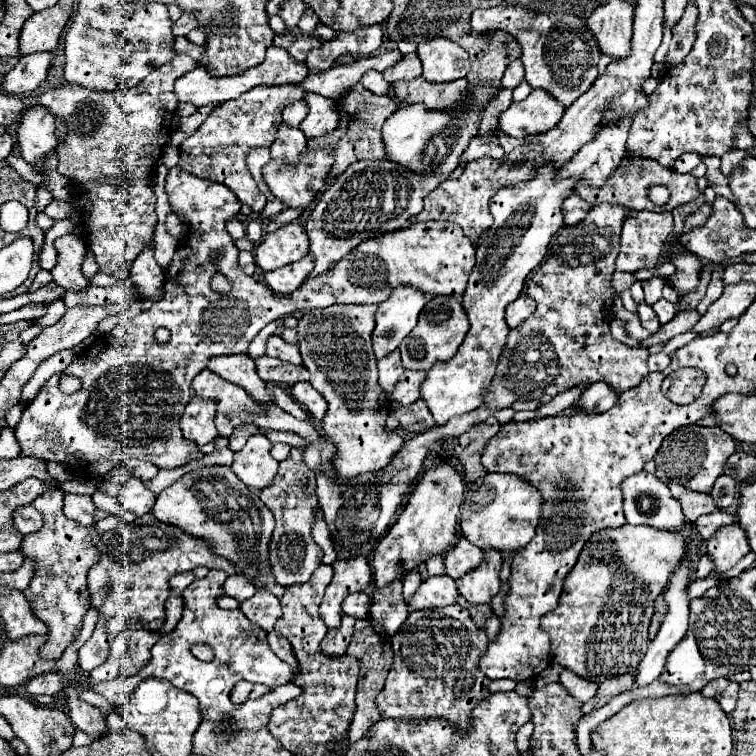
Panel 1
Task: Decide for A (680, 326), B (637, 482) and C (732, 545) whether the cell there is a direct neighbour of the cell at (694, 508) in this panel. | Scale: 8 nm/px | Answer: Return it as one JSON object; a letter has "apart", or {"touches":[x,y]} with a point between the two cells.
{"A":"apart","B":{"touches":[682,511]},"C":"apart"}

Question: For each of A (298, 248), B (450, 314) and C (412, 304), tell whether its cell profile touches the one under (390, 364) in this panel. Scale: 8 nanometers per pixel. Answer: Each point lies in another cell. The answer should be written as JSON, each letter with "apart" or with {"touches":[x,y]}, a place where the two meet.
{"A":"apart","B":{"touches":[400,359]},"C":{"touches":[388,353]}}

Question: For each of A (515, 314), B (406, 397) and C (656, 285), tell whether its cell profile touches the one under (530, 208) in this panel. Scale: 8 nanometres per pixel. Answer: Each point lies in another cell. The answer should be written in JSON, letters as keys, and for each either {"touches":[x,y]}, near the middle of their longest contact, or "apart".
{"A":{"touches":[507,306]},"B":{"touches":[421,384]},"C":"apart"}

